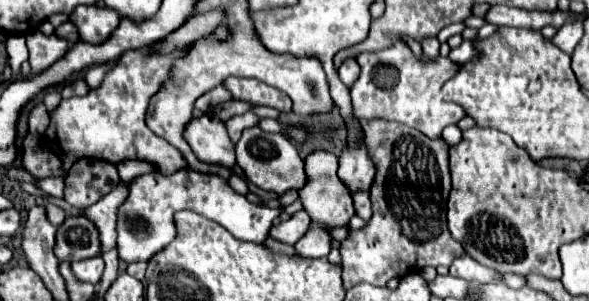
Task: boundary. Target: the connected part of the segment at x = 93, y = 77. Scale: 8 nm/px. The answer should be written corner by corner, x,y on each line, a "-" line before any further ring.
110,61
108,65
96,65
96,67
92,67
88,73
86,73
86,81
88,81
88,85
92,87
92,89
100,86
100,81
104,81
104,73
108,73
108,69
112,69
116,65
116,61

